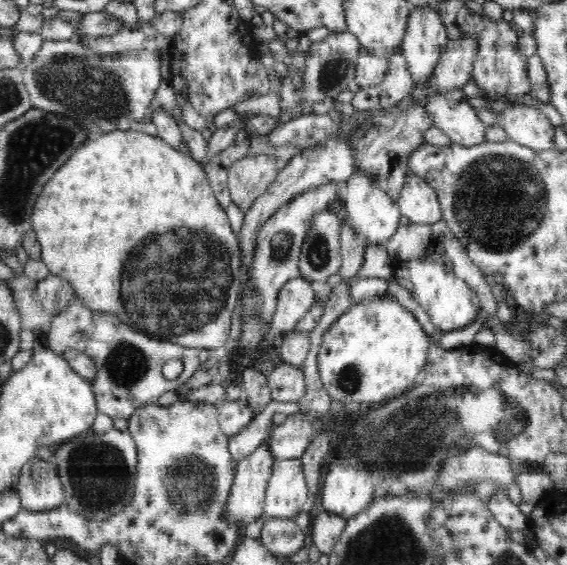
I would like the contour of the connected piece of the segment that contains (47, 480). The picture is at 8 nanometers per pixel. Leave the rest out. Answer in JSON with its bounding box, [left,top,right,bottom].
[16,457,64,511]

